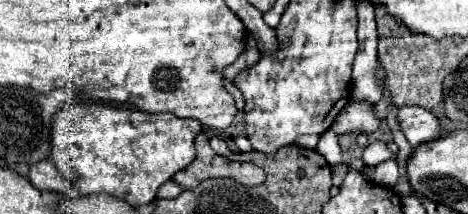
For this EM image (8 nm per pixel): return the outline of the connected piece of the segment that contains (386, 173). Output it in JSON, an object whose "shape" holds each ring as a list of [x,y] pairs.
{"shape":[[[388,160],[388,162],[378,164],[378,166],[374,168],[374,176],[372,176],[374,182],[392,188],[392,186],[396,184],[396,180],[398,180],[398,176],[394,174],[394,168],[396,168],[396,162],[394,162],[394,160]]]}

